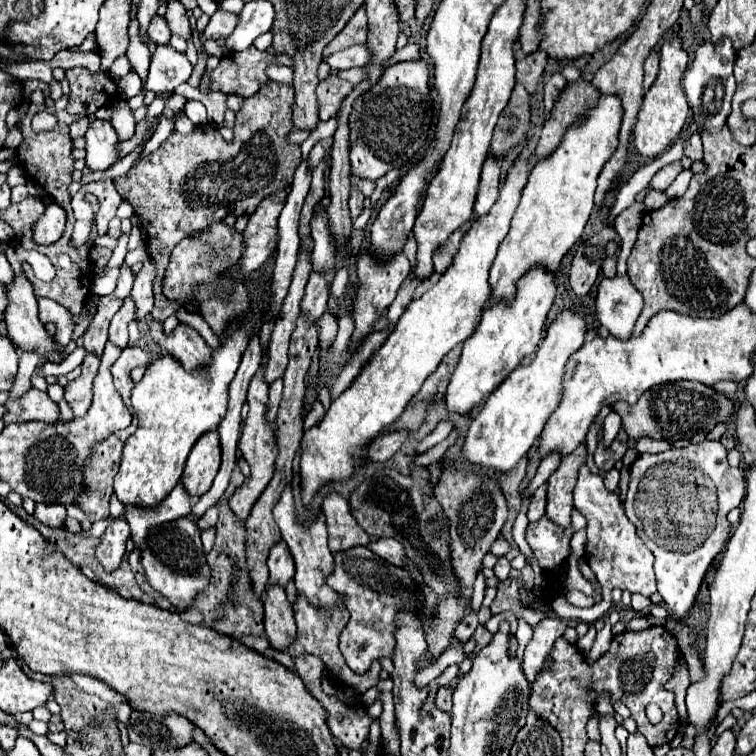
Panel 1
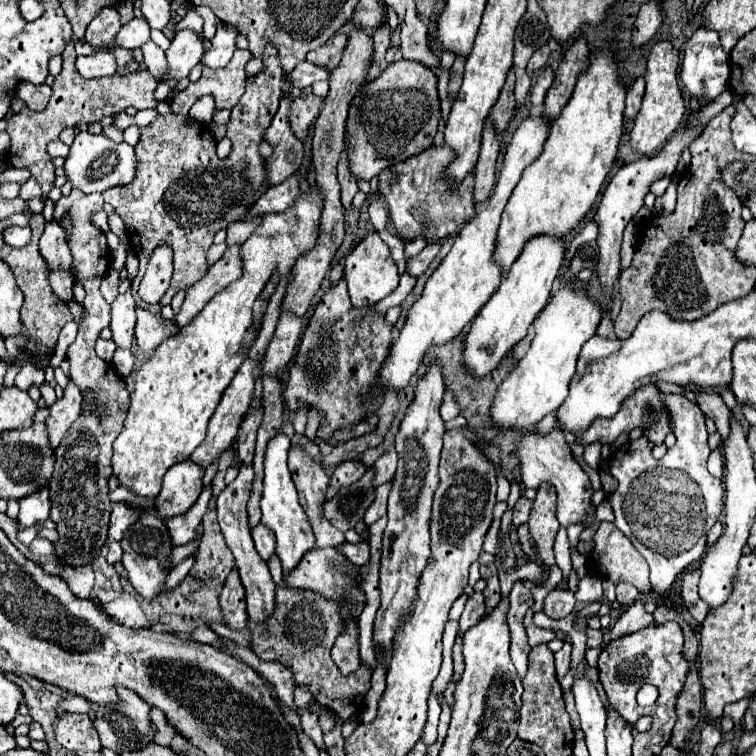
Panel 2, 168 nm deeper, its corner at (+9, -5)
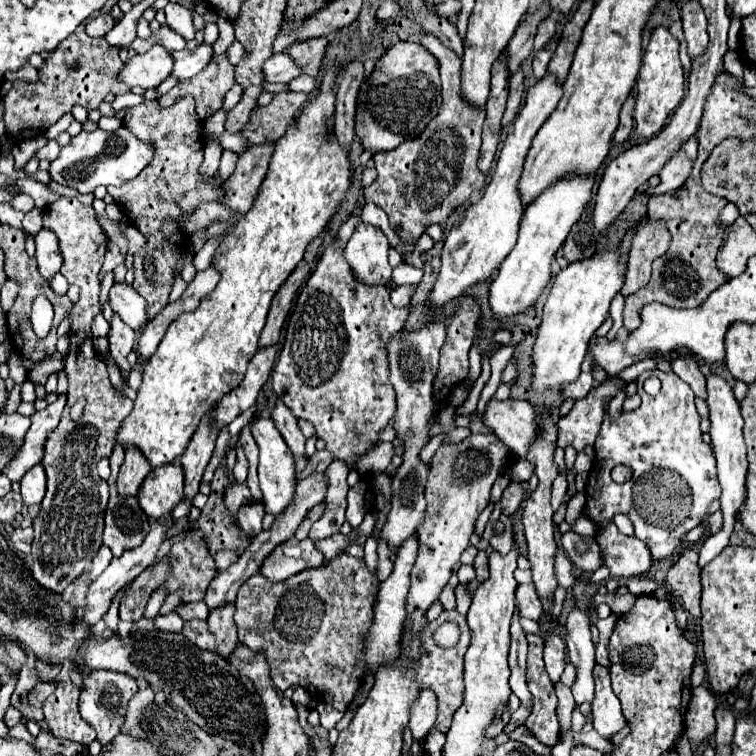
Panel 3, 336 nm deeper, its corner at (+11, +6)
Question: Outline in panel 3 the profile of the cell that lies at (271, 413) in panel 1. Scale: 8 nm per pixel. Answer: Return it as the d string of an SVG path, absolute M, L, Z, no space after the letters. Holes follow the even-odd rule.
M236 444L236 450L238 450L238 458L232 468L232 480L234 480L234 484L242 484L242 482L246 482L248 460L244 460L244 452L240 452L240 444Z

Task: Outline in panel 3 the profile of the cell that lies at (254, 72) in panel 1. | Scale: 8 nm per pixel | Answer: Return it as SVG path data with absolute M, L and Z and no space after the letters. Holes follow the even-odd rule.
M216 56L192 80L184 80L176 84L168 94L164 94L158 100L158 104L160 108L168 108L178 98L190 94L196 98L196 114L204 120L206 116L222 108L224 96L232 88L232 84L234 84L234 66L228 62L226 56Z

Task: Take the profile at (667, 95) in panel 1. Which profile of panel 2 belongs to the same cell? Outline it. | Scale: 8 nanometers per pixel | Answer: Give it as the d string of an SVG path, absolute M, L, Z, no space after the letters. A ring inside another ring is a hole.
M660 41L650 49L648 69L646 69L646 93L642 99L642 107L632 123L630 145L642 155L654 155L668 141L668 137L682 125L684 121L684 99L678 87L678 51L670 41Z

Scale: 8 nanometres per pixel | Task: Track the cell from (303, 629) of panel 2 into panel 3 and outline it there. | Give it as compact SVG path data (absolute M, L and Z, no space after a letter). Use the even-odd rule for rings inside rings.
M342 552L340 556L336 556L336 560L330 560L320 568L302 570L290 576L288 580L276 584L256 574L248 578L238 590L234 614L234 622L238 626L238 640L250 650L262 650L266 654L276 688L284 692L290 686L298 684L316 702L330 704L336 710L344 712L364 678L362 668L356 664L356 656L360 656L364 632L368 624L372 624L372 604L378 592L378 584L378 578L368 570L366 562L362 558L352 558L346 552Z

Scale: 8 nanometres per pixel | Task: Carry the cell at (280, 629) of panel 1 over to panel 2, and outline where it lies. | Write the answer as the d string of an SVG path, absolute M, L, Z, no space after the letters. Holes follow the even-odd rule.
M240 465L238 477L230 485L226 485L226 489L218 495L218 523L220 523L220 529L224 533L224 539L230 547L230 551L234 553L236 567L240 571L240 579L242 579L242 585L246 589L248 617L256 623L264 623L274 615L274 603L276 603L274 589L276 589L276 585L272 583L268 565L262 563L262 559L258 559L258 553L254 551L254 541L252 541L252 535L250 535L250 529L248 529L246 503L248 503L248 497L250 497L252 479L254 479L252 465Z

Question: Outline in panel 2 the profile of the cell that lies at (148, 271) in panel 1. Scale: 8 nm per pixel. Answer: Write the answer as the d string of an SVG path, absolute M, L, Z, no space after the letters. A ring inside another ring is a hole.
M132 289L118 295L112 303L112 339L116 347L132 347L134 341L134 325L136 325L136 303L132 297Z

